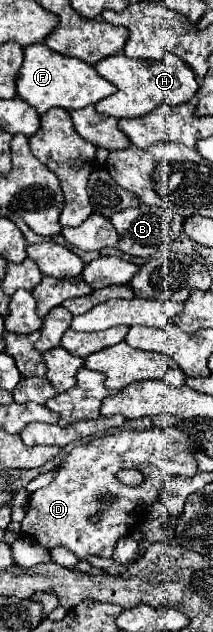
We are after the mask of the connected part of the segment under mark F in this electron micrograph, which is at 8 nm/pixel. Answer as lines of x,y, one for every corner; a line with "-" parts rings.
43,42
25,48
25,60
17,76
17,94
21,100
33,106
39,116
43,116
51,108
79,110
89,104
97,104
113,92
117,92
117,88
109,80
99,76
91,64
53,52

